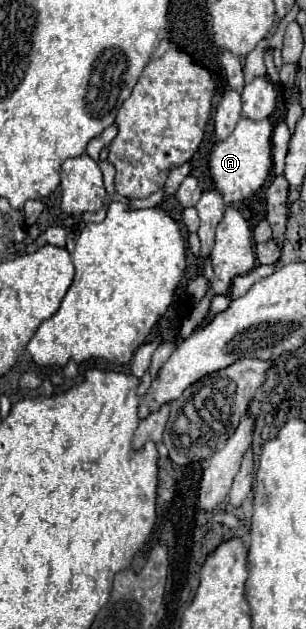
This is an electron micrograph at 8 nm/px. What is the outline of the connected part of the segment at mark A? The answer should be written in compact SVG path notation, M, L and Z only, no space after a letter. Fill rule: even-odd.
M243 117L237 123L235 131L227 139L217 141L211 147L209 177L213 181L213 189L223 195L225 205L245 201L247 197L257 193L261 189L261 185L265 183L265 179L271 171L271 165L273 165L273 161L271 161L271 131L273 131L273 123L269 119L263 119L257 123L257 121L249 121Z

